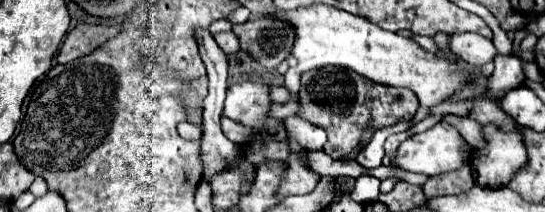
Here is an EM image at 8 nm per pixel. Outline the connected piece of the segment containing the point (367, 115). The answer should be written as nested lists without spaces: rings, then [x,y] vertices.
[[[312,69],[302,73],[300,85],[300,117],[308,119],[310,123],[322,127],[328,133],[328,143],[324,145],[324,151],[334,159],[340,159],[356,149],[362,129],[378,129],[384,125],[394,125],[398,121],[410,121],[418,109],[418,97],[410,89],[376,85],[376,81],[368,81],[358,73],[352,73],[346,81],[348,83],[344,85],[332,85],[330,79],[328,85],[324,83],[320,87],[320,69]]]

